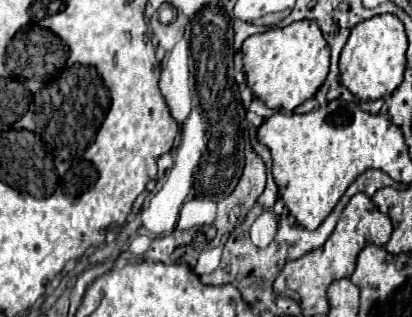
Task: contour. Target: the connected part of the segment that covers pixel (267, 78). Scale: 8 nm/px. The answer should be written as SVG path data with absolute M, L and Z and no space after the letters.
M294 21L284 29L268 29L242 43L244 73L254 97L270 109L294 111L300 103L314 97L324 83L330 65L330 49L316 21Z

